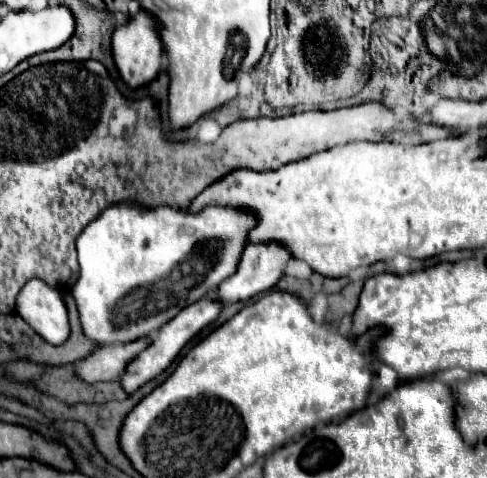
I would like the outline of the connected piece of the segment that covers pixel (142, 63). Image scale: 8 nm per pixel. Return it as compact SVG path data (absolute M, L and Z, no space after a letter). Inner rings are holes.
M139 13L135 19L129 19L129 23L121 29L115 29L113 35L113 59L117 63L117 69L123 77L123 81L129 87L139 87L143 83L149 83L159 67L161 67L161 55L163 55L163 43L161 43L161 23L151 13Z

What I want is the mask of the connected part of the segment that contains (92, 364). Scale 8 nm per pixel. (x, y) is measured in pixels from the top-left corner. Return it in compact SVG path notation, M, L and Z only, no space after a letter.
M143 337L143 339L135 339L131 343L103 345L103 347L95 349L93 355L89 355L77 363L77 373L89 383L115 381L123 375L125 367L139 353L139 349L145 349L149 343L151 343L151 339Z

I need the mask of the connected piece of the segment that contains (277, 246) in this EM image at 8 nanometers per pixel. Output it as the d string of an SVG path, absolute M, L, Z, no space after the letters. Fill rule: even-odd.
M269 241L269 243L251 243L247 245L247 249L243 251L241 255L241 261L239 261L239 269L237 273L233 275L233 279L227 279L219 285L219 293L217 293L217 299L221 303L227 303L227 301L247 301L251 297L255 297L257 293L263 293L263 291L269 291L281 277L283 277L283 271L287 267L287 263L293 259L291 251L283 245L283 243L277 243L277 241Z

